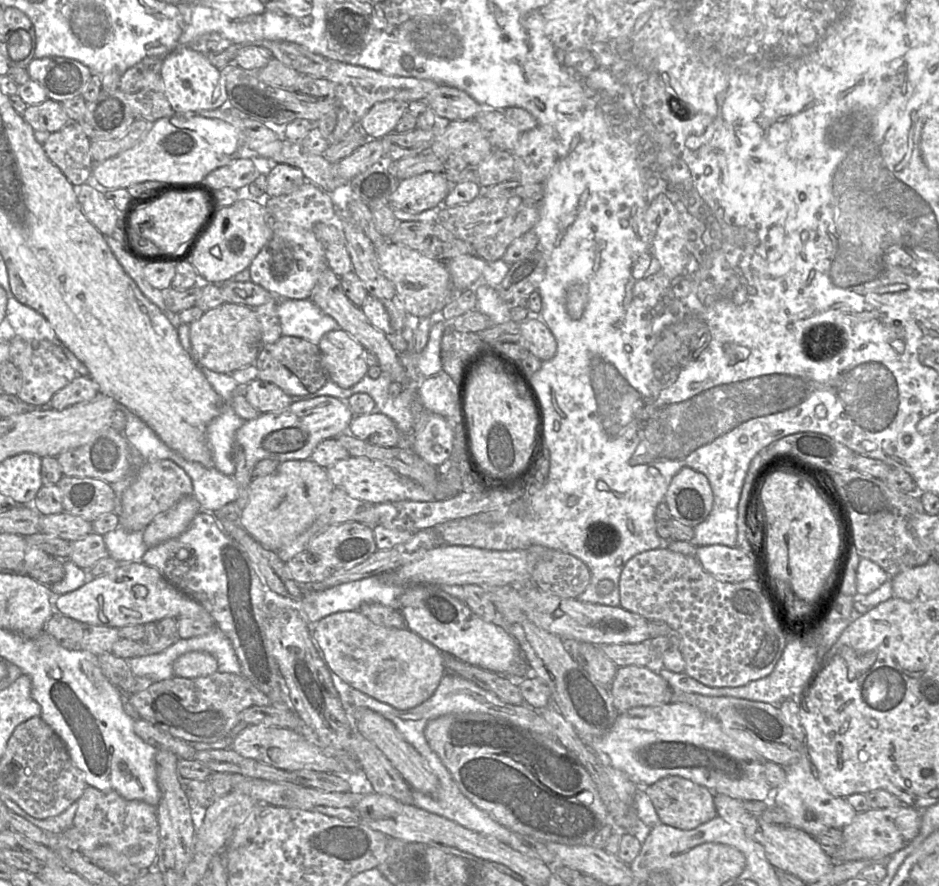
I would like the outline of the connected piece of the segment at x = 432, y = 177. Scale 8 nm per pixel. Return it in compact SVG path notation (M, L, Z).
M425 172L400 180L391 196L392 209L419 213L442 206L451 184L443 173Z

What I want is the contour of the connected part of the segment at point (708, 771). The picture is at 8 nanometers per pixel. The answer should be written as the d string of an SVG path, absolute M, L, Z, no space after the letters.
M687 703L636 707L619 714L612 728L593 742L593 752L602 765L624 772L642 788L667 776L680 776L741 801L770 801L774 791L765 777L767 761L730 738L717 720Z

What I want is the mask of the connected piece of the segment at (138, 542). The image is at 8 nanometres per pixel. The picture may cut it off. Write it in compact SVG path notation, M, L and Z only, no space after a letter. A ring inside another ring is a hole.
M117 528L102 536L109 557L119 563L141 562L149 549L143 541L143 531L127 531Z

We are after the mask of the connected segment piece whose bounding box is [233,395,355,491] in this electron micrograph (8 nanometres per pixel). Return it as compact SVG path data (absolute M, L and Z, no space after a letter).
M324 395L294 401L284 410L261 413L257 418L245 421L236 432L236 471L233 478L238 483L240 491L248 488L253 479L252 469L258 461L308 459L321 441L348 432L354 416L346 400Z

